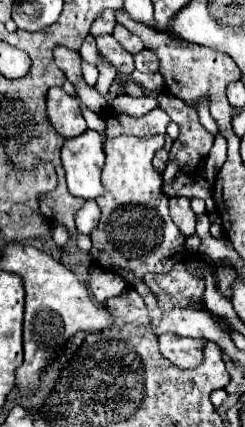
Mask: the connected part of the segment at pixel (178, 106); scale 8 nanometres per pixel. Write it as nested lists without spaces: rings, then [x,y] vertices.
[[[162,91],[156,95],[158,107],[164,109],[174,123],[180,127],[180,135],[170,149],[170,163],[178,167],[180,175],[198,175],[208,151],[214,143],[214,135],[210,135],[198,121],[198,113],[190,109],[184,101],[172,97],[170,93]]]

